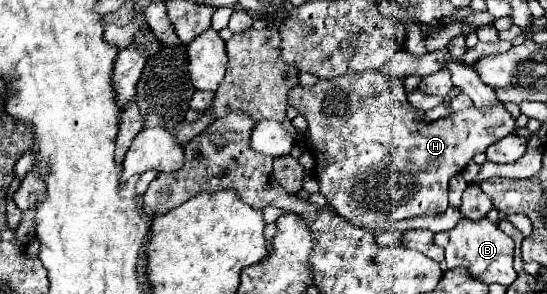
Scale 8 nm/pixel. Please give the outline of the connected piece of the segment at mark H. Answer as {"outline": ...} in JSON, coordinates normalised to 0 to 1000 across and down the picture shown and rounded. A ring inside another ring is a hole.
{"outline":[[[691,238],[644,245],[611,272],[585,272],[570,299],[541,293],[530,306],[527,354],[563,408],[559,476],[578,524],[585,660],[592,660],[607,714],[614,714],[629,748],[669,782],[706,782],[724,748],[815,721],[819,612],[841,592],[867,524],[888,517],[896,490],[940,449],[940,401],[918,354],[888,374],[856,367],[845,381],[826,381],[819,401],[793,415],[779,415],[775,381],[768,401],[768,374],[746,374],[735,381],[735,490],[728,490],[728,333],[717,320],[709,265]]]}

